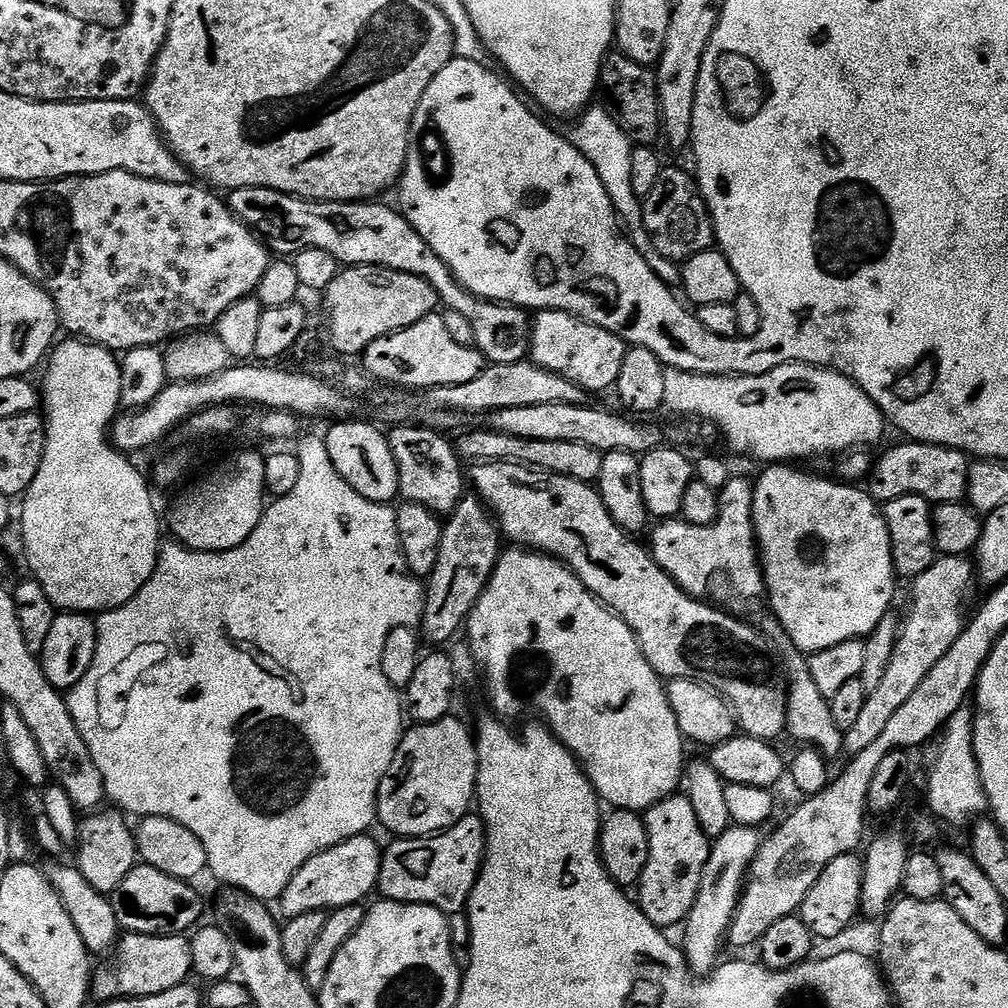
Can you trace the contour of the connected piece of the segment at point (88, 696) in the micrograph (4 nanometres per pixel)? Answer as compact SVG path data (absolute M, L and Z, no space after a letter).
M323 435L308 436L301 442L298 463L300 469L298 470L298 482L294 482L294 490L290 490L290 494L273 499L265 507L264 517L258 522L254 534L250 534L250 538L242 546L238 546L229 552L196 552L192 548L185 548L179 542L165 543L161 547L160 558L156 561L156 572L146 582L146 586L142 586L142 590L138 590L136 597L130 602L126 602L121 608L113 608L99 617L96 626L98 646L94 654L94 662L90 666L90 670L86 670L86 678L82 678L82 682L78 682L78 686L74 686L66 696L70 714L94 758L94 766L98 766L98 770L102 774L105 797L109 801L113 800L117 804L113 805L121 813L129 814L128 812L133 812L136 818L161 816L186 826L186 830L190 830L202 842L208 859L207 871L209 873L213 872L221 880L221 885L238 888L240 891L250 894L256 900L265 902L279 901L280 895L286 890L286 886L290 886L294 874L298 874L298 870L311 856L317 856L318 853L326 851L327 848L341 844L343 840L349 840L367 833L372 820L374 824L377 819L376 796L380 793L380 783L390 770L390 766L394 762L394 754L400 745L400 739L403 738L406 731L406 723L404 724L406 708L402 703L401 693L393 684L386 682L386 674L382 674L382 646L386 646L386 638L390 638L390 634L394 630L399 628L415 629L424 618L424 593L426 588L417 577L412 575L412 571L408 568L400 535L398 534L396 508L386 504L370 502L366 498L362 498L362 494L354 491L346 482L346 478L342 478L342 474L338 474L338 470L334 470L334 462L330 462L330 454L324 445Z

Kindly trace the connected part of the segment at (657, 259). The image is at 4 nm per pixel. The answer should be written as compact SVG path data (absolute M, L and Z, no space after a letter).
M592 106L587 109L575 121L572 129L566 132L568 140L588 159L590 166L594 166L596 176L602 178L602 186L606 186L608 202L613 213L616 212L624 219L623 227L626 229L626 236L632 239L632 244L636 247L636 252L648 263L648 268L660 280L665 280L668 284L679 285L682 280L682 272L677 261L668 260L652 245L650 234L644 225L644 206L634 194L634 186L630 183L630 141L622 130L622 126L612 117L611 111L607 107Z

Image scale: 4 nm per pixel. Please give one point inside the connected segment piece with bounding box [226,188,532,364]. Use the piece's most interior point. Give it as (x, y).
(370, 233)

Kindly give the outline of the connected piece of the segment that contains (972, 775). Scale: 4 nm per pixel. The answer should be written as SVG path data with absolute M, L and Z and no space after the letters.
M965 706L948 719L940 753L928 772L928 804L932 807L931 815L937 821L968 826L989 811L988 796L984 792L984 783L980 781L980 767L972 745L973 715L973 709Z

